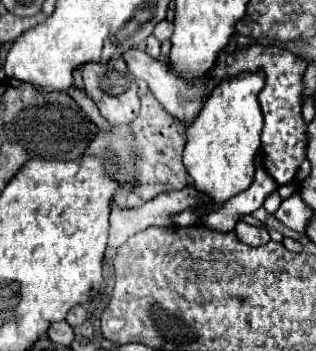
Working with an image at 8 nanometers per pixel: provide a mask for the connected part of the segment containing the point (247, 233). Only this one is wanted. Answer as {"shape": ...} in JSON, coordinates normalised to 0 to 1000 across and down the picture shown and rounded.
{"shape":[[[753,635],[747,652],[741,652],[747,675],[778,692],[778,698],[797,698],[797,704],[816,704],[829,692],[848,692],[854,687],[854,670],[848,670],[848,652],[829,641],[829,647],[810,647],[810,641],[778,641],[778,635]]]}

